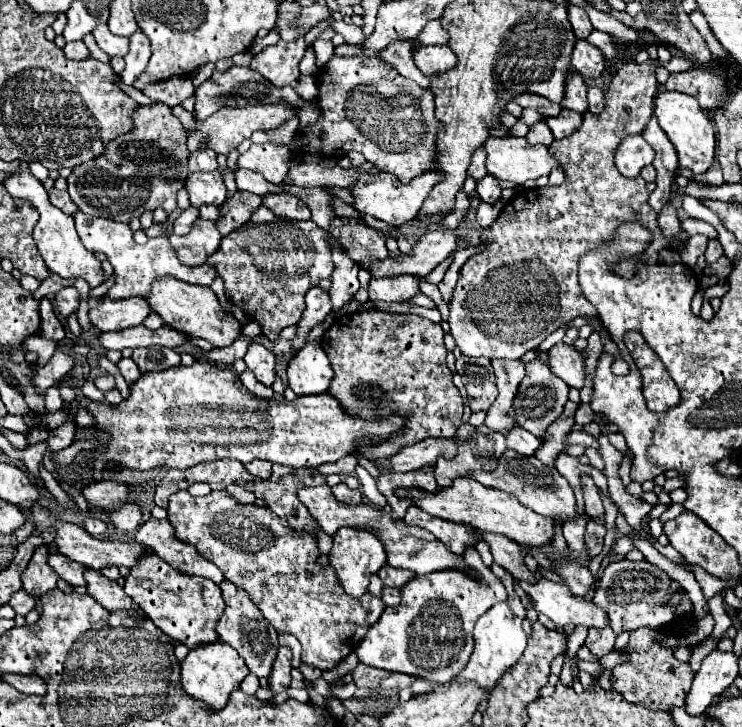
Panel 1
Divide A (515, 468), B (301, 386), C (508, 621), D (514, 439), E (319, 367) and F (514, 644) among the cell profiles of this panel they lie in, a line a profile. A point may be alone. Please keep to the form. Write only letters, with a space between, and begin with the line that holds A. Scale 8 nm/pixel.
A
B E
C F
D

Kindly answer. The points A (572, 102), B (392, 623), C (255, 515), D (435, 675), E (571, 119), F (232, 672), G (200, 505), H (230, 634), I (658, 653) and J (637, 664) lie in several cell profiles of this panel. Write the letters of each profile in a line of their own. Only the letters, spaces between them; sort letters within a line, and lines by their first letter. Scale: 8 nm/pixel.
A
B D
C G
E
F
H
I J

